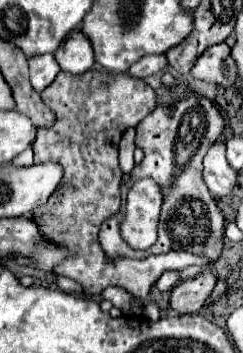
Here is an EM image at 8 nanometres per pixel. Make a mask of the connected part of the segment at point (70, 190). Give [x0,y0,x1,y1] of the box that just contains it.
[32,70,208,300]

